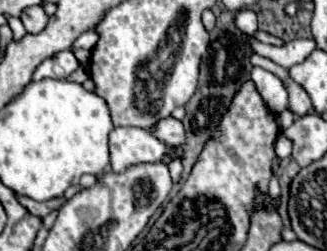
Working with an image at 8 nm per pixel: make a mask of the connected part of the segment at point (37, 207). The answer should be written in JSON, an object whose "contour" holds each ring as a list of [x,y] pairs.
{"contour":[[[19,197],[17,199],[29,213],[33,213],[33,215],[37,215],[37,217],[45,217],[51,209],[55,209],[55,207],[61,207],[63,205],[63,199],[51,199],[51,201],[33,201],[33,199],[29,199],[29,197]]]}

